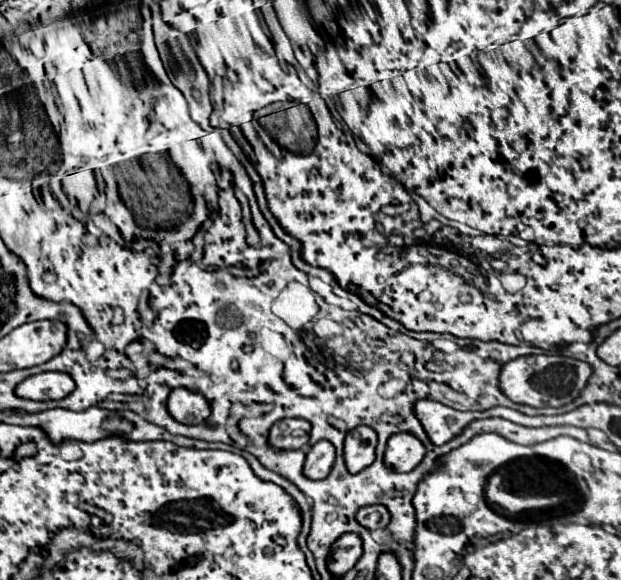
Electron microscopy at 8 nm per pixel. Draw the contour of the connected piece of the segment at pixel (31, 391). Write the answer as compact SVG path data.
M44 372L26 378L16 386L16 396L26 398L26 400L38 400L38 402L48 402L48 400L60 400L68 396L76 388L74 380L64 374L64 372Z

